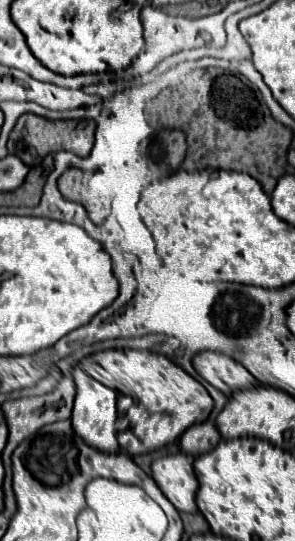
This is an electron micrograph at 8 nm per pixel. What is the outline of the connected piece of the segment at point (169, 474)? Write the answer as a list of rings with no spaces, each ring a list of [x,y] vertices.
[[[182,452],[158,458],[152,462],[152,478],[164,492],[164,496],[176,506],[180,512],[194,512],[196,508],[196,490],[198,480],[192,470],[192,456]]]

